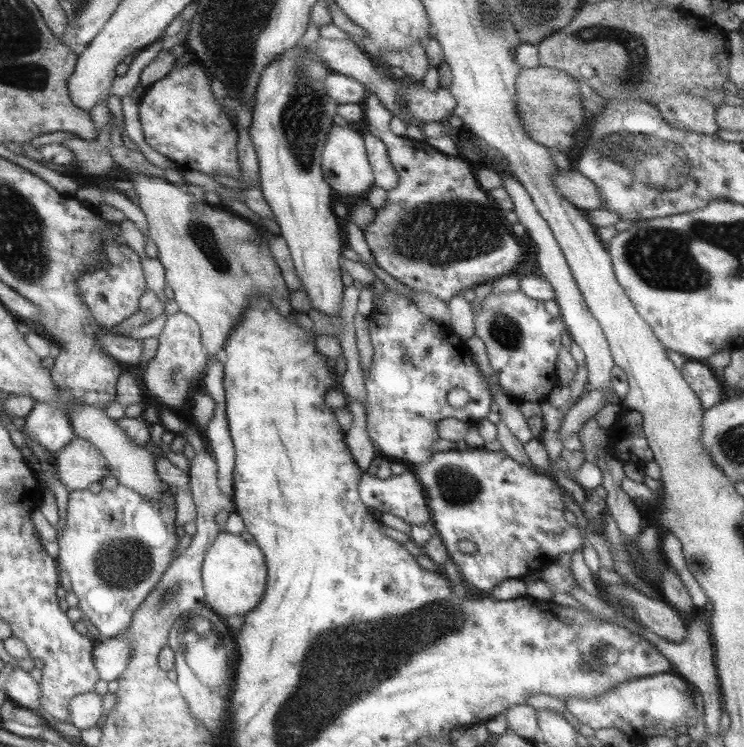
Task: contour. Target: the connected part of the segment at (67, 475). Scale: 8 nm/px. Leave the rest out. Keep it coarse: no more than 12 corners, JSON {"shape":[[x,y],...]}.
{"shape":[[78,437],[54,453],[67,492],[85,492],[109,473],[105,458]]}

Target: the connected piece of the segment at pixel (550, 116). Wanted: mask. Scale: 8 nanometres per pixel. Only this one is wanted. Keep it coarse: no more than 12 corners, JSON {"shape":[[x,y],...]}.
{"shape":[[519,69],[517,116],[531,140],[573,146],[583,106],[572,76]]}

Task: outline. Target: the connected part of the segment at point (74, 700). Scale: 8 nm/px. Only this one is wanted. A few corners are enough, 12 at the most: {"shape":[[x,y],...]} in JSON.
{"shape":[[87,691],[71,697],[68,721],[80,731],[104,715],[103,696]]}

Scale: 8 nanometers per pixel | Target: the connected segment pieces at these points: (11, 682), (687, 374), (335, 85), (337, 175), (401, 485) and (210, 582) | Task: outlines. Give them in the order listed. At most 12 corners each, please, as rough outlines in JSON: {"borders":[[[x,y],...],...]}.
{"borders":[[[20,667],[5,679],[6,696],[39,708],[39,684]],[[687,358],[680,371],[704,409],[725,400],[717,373]],[[330,72],[322,84],[337,104],[361,103],[363,85],[343,74]],[[331,125],[321,151],[325,182],[341,196],[373,185],[363,138]],[[363,472],[359,501],[409,525],[430,520],[413,472],[387,479]],[[219,530],[202,561],[204,602],[221,618],[263,597],[256,542]]]}

